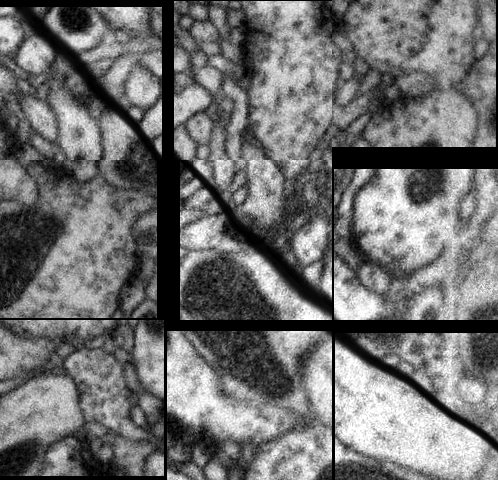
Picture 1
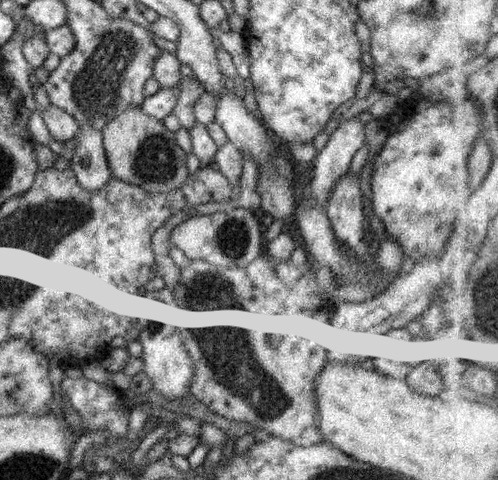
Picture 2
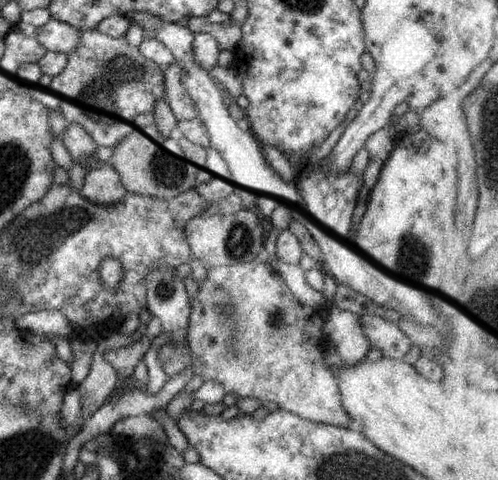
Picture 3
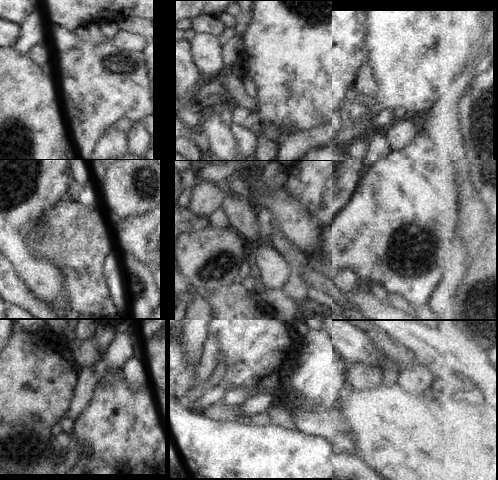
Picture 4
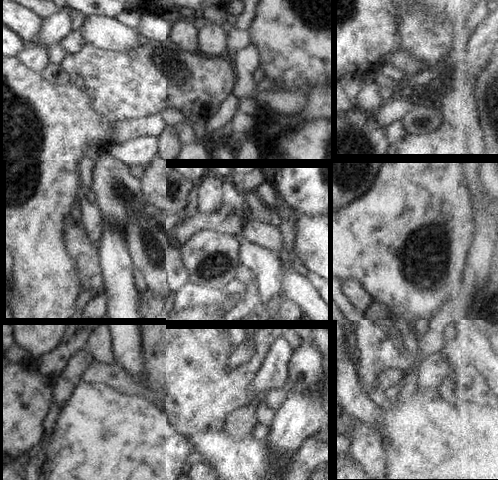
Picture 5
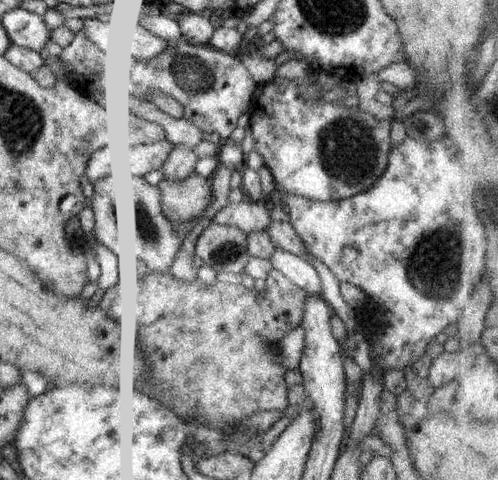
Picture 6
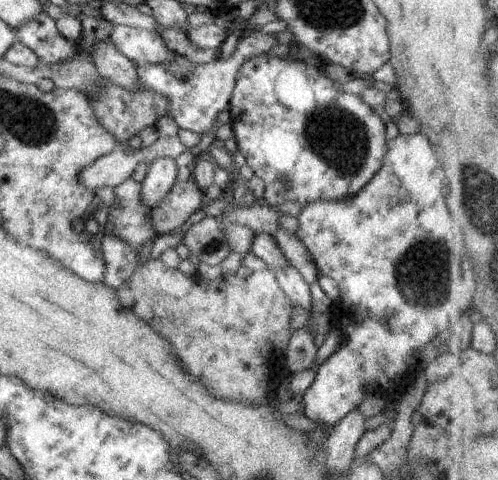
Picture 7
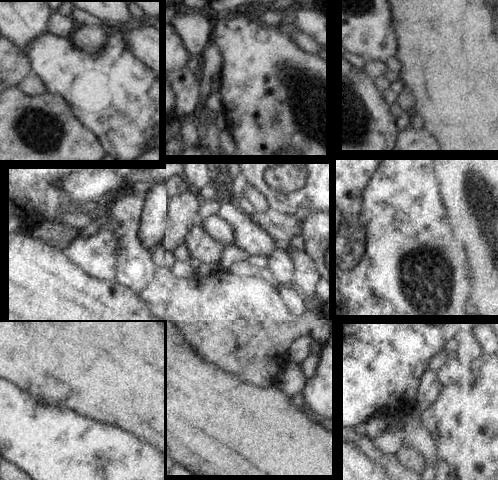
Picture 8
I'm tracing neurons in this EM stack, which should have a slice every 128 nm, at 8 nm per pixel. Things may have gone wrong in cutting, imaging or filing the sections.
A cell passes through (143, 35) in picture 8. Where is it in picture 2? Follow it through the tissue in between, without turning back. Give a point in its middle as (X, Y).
(49, 13)

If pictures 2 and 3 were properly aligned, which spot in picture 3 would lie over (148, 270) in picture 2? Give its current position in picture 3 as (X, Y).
(152, 268)

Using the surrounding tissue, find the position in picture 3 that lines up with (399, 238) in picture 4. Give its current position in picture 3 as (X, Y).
(402, 250)

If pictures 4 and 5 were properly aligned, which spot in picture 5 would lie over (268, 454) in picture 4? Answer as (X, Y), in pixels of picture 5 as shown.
(271, 460)

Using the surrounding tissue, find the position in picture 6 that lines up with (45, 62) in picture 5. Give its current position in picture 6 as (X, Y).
(36, 62)

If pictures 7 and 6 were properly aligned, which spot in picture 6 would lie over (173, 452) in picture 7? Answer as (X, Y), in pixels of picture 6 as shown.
(178, 452)

